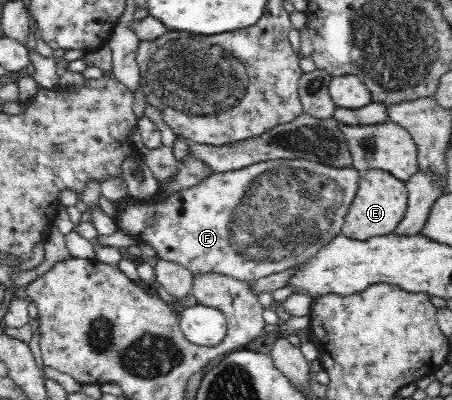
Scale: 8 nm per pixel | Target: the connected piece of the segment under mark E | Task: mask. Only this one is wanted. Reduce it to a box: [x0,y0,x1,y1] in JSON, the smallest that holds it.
[341,169,408,241]

